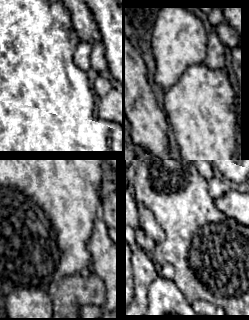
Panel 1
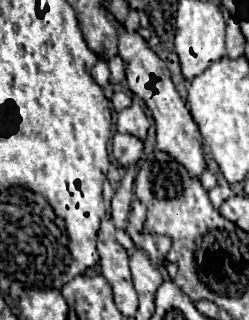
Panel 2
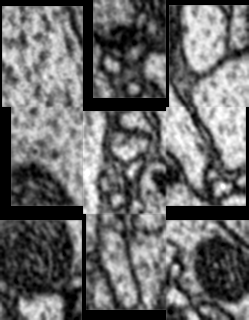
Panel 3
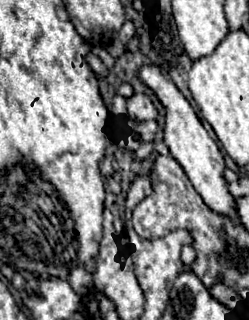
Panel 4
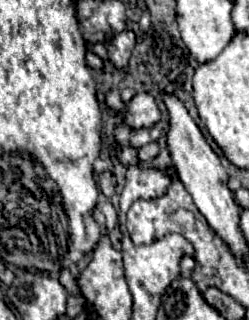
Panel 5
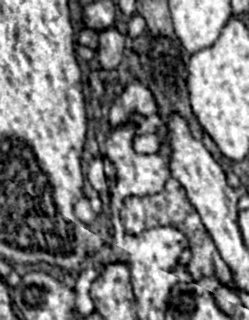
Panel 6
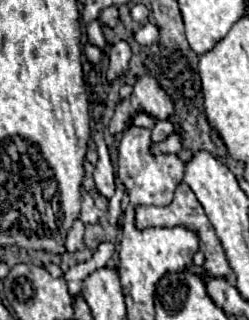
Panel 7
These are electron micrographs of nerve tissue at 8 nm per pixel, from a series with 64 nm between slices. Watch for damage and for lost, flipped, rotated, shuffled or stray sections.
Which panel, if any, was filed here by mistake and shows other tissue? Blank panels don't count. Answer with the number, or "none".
none

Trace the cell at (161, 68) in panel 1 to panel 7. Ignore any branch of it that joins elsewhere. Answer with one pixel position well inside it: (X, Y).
(209, 6)

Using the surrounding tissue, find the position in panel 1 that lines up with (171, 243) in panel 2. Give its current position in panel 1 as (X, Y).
(171, 238)

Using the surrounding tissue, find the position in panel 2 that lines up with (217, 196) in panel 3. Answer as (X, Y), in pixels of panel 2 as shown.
(220, 204)

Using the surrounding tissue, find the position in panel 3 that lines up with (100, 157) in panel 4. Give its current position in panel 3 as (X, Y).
(97, 164)

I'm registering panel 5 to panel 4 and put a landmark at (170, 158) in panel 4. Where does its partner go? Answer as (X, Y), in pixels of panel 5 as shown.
(167, 164)

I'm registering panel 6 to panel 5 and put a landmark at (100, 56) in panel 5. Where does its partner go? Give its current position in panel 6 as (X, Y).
(91, 51)

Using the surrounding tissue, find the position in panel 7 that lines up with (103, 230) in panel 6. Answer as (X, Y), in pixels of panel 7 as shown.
(112, 235)

